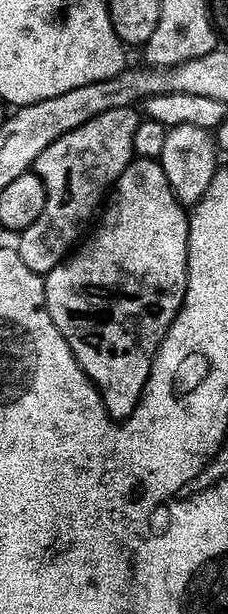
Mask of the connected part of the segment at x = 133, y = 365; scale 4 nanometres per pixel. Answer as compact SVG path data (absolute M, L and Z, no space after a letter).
M136 157L128 164L126 171L122 171L122 175L116 180L114 186L114 194L116 198L112 202L107 202L106 208L103 210L102 216L99 218L100 226L96 230L91 230L92 238L88 242L85 240L63 261L59 261L48 273L43 274L44 279L44 302L50 311L50 319L54 319L54 327L58 327L58 331L66 339L66 343L70 347L70 351L74 355L74 359L82 367L82 371L96 386L96 390L100 392L100 403L104 406L105 413L112 418L113 421L123 421L129 417L134 411L134 407L140 402L140 396L144 394L144 388L148 382L148 376L152 370L152 361L156 357L156 349L162 343L162 339L166 335L166 331L172 325L172 320L176 317L176 312L180 310L180 304L184 302L184 292L186 291L186 283L188 282L188 219L189 214L186 212L185 206L174 195L174 191L170 187L170 183L166 179L166 171L162 171L159 160L150 157Z

